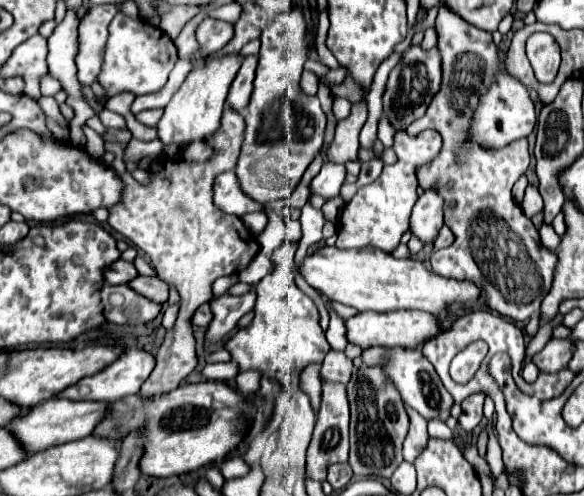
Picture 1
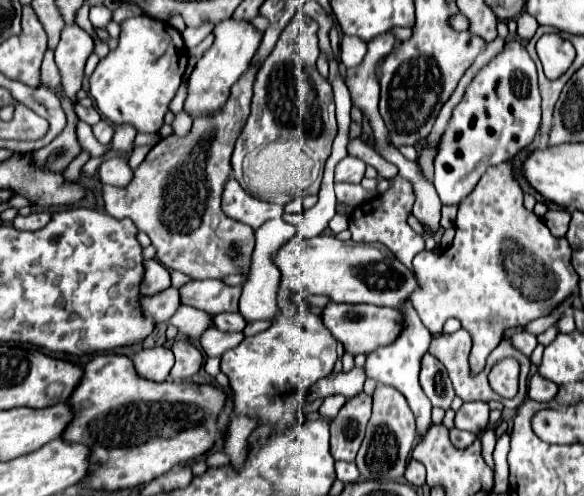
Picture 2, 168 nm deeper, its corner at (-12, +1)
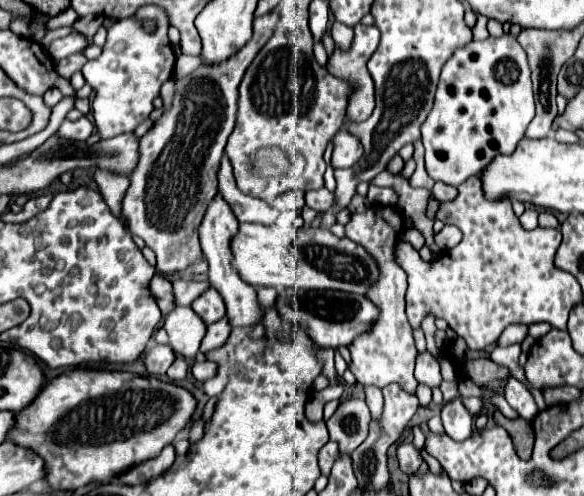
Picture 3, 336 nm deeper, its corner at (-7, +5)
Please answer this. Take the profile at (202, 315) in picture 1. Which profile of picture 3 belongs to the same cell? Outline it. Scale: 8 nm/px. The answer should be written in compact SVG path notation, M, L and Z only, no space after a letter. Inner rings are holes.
M223 316L223 320L219 320L217 324L207 326L207 334L205 334L203 342L201 342L201 352L205 354L205 352L221 346L229 338L229 332L231 332L231 328L227 324L227 316Z

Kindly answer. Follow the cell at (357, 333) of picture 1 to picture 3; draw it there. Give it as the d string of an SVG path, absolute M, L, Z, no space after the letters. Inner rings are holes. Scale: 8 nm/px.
M287 288L279 294L277 304L275 304L279 316L287 318L295 326L299 326L303 332L309 334L311 340L315 340L323 348L341 348L341 346L351 346L355 336L361 336L375 324L379 318L379 308L371 304L367 296L359 294L349 294L349 292L339 292L339 290L299 290L299 288Z

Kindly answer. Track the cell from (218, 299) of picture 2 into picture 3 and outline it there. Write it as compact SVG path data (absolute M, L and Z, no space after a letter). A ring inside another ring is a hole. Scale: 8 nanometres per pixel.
M213 286L207 288L207 292L203 292L203 296L199 296L199 300L193 300L191 308L203 318L205 324L213 324L221 316L225 316L223 298L219 296L219 292Z

